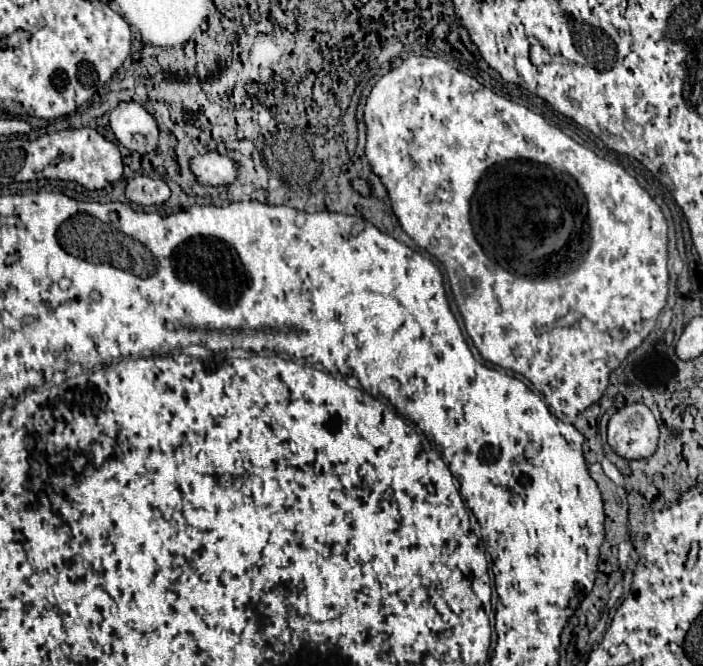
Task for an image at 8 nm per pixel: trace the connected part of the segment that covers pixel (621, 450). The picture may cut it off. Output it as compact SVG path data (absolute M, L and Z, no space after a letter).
M637 402L619 408L607 424L607 442L625 460L649 458L657 450L659 424L651 410Z

